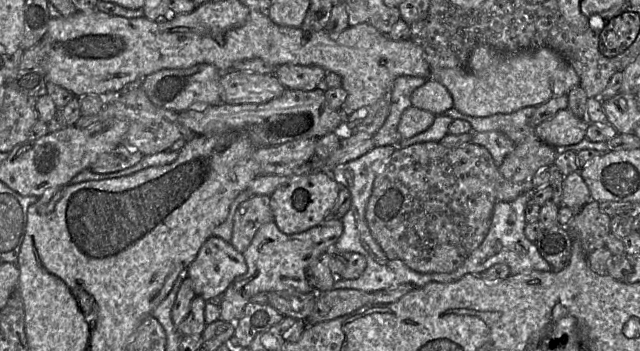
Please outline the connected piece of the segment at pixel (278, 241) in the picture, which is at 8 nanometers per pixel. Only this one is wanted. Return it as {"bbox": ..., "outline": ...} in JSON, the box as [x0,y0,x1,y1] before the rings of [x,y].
{"bbox":[218,220,344,323],"outline":[[[274,220],[263,224],[249,247],[242,253],[247,272],[237,277],[218,299],[220,320],[236,323],[243,316],[244,308],[258,293],[273,291],[316,292],[310,285],[307,270],[322,254],[336,252],[334,245],[344,231],[342,220],[323,222],[307,231],[287,235],[279,230]]]}

